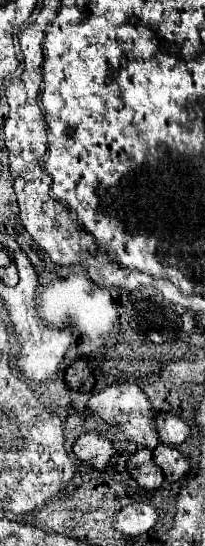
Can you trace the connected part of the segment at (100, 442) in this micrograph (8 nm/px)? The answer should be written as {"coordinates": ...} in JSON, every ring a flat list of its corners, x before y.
{"coordinates":[[83,434,73,444,73,452,85,466,105,470,109,458,113,456,113,444,99,434]]}

